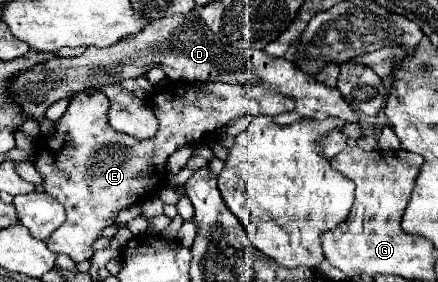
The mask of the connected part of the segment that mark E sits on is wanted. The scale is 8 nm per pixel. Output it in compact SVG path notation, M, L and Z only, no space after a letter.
M175 82L175 84L169 84L169 90L151 96L149 104L151 104L155 118L159 120L159 130L153 138L139 140L139 138L111 130L111 126L107 124L107 100L103 102L97 96L101 98L103 94L101 92L91 92L91 94L83 92L83 94L77 94L75 98L71 98L67 112L57 122L53 134L49 138L39 136L37 146L35 146L35 152L37 152L35 168L43 176L45 192L51 194L53 198L57 198L67 210L65 222L61 224L61 228L57 228L51 234L51 238L47 240L47 248L51 248L51 252L55 252L55 254L67 254L73 262L83 262L83 260L91 258L93 242L107 226L111 226L115 222L117 212L121 212L123 208L141 204L155 188L161 188L165 184L165 180L161 180L161 178L167 176L165 174L167 158L179 146L201 142L207 134L213 134L215 130L219 130L221 126L225 126L227 122L231 122L243 114L275 116L275 114L295 110L293 98L271 92L267 88L259 88L259 86L223 84L223 82L189 82L187 88L183 90L183 82Z

